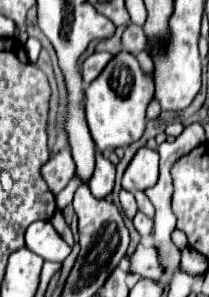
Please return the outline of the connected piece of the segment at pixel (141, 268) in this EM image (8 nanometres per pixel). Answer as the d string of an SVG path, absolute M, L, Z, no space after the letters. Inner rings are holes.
M143 247L139 257L131 257L131 267L129 271L141 275L141 277L149 277L149 279L161 279L165 269L161 267L159 261L159 251L155 247Z

